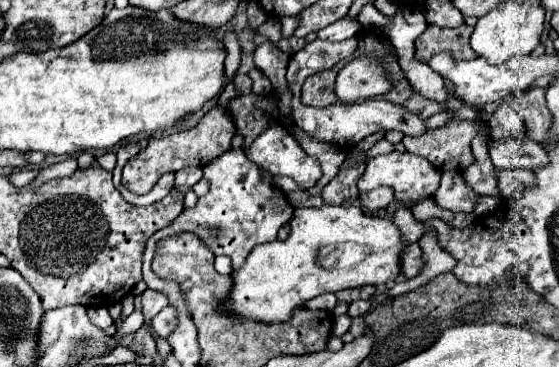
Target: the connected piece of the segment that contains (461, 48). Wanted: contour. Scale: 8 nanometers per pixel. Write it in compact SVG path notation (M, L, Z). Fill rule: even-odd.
M464 24L462 28L450 28L442 30L440 26L428 26L418 38L416 38L416 60L426 62L434 56L438 50L450 50L454 58L460 60L472 60L476 54L470 50L470 34L472 28Z

